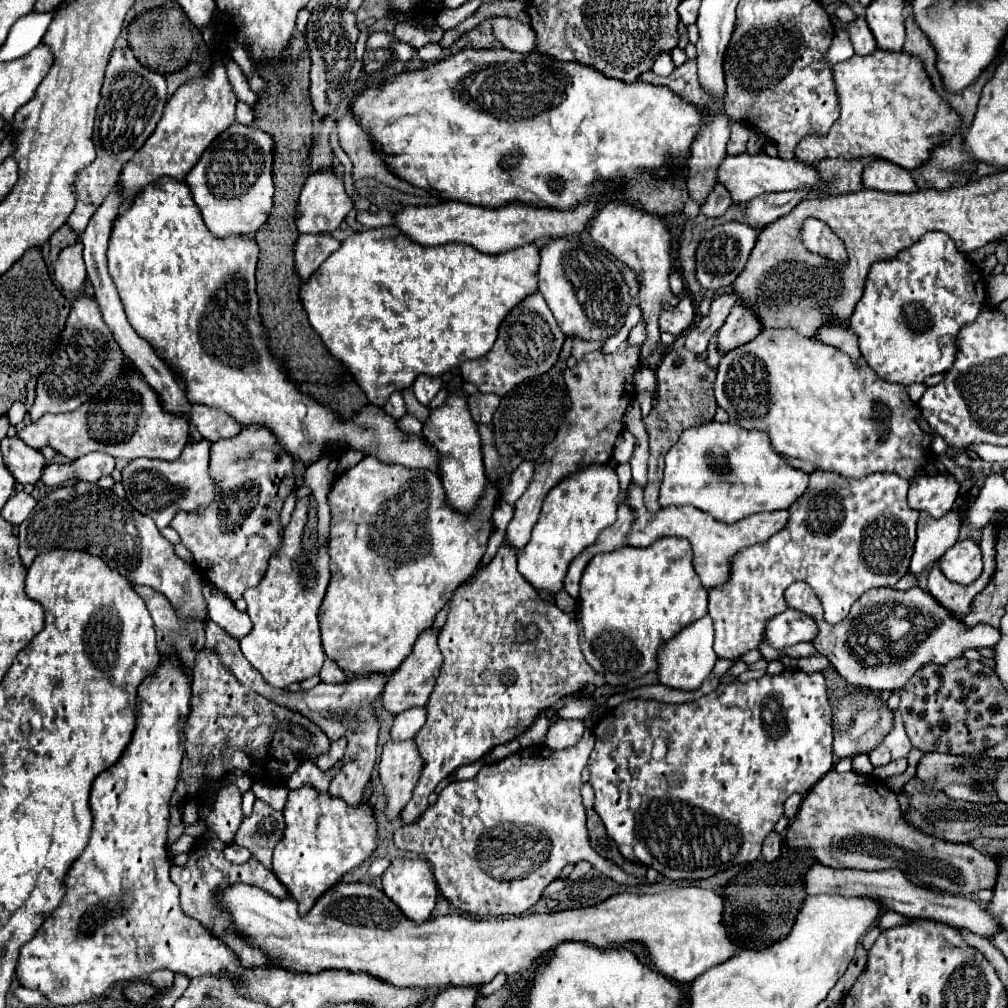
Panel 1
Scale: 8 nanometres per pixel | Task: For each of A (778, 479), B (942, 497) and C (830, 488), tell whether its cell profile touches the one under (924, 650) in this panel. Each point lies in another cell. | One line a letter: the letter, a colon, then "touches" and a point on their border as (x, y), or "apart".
A: apart
B: apart
C: touches (820, 601)

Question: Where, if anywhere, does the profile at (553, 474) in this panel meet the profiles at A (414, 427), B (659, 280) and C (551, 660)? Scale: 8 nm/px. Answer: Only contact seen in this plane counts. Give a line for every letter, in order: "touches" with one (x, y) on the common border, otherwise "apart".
A: apart
B: touches (639, 353)
C: touches (511, 547)

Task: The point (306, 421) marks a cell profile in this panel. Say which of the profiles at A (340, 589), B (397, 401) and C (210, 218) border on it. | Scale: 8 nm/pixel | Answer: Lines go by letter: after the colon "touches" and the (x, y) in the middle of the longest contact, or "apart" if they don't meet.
A: touches (402, 464)
B: touches (388, 414)
C: touches (204, 221)

